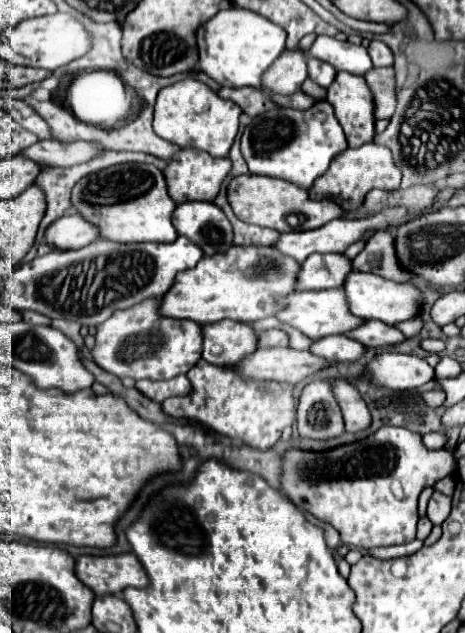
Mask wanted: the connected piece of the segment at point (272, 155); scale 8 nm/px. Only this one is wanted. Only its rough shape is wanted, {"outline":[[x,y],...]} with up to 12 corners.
{"outline":[[326,100],[268,110],[242,134],[252,174],[302,188],[346,148]]}

